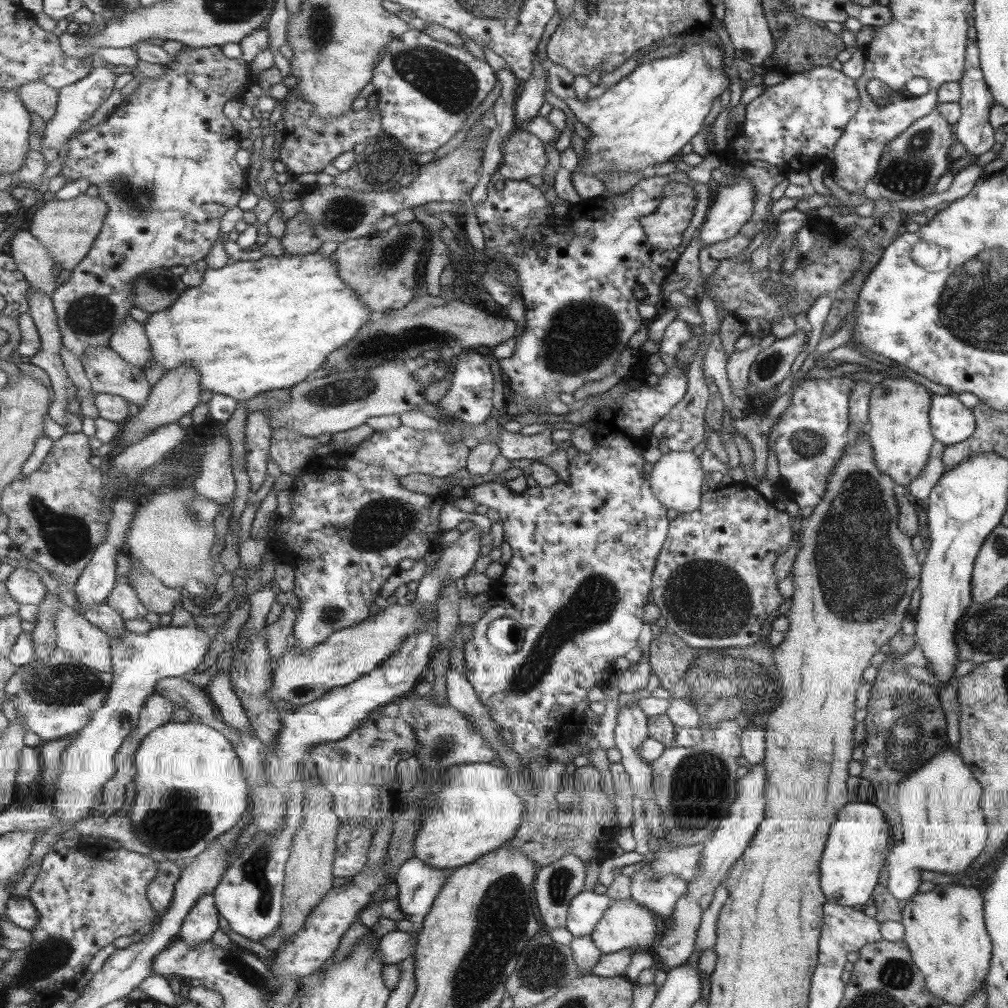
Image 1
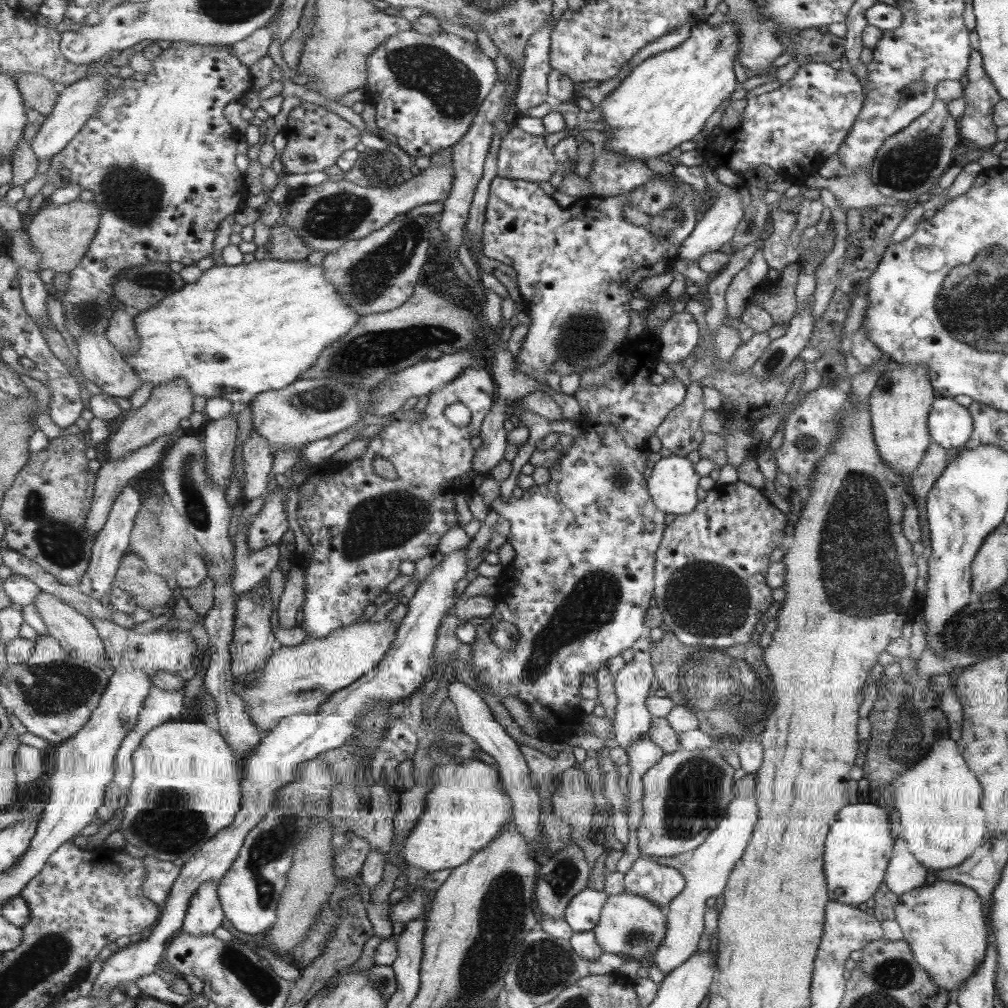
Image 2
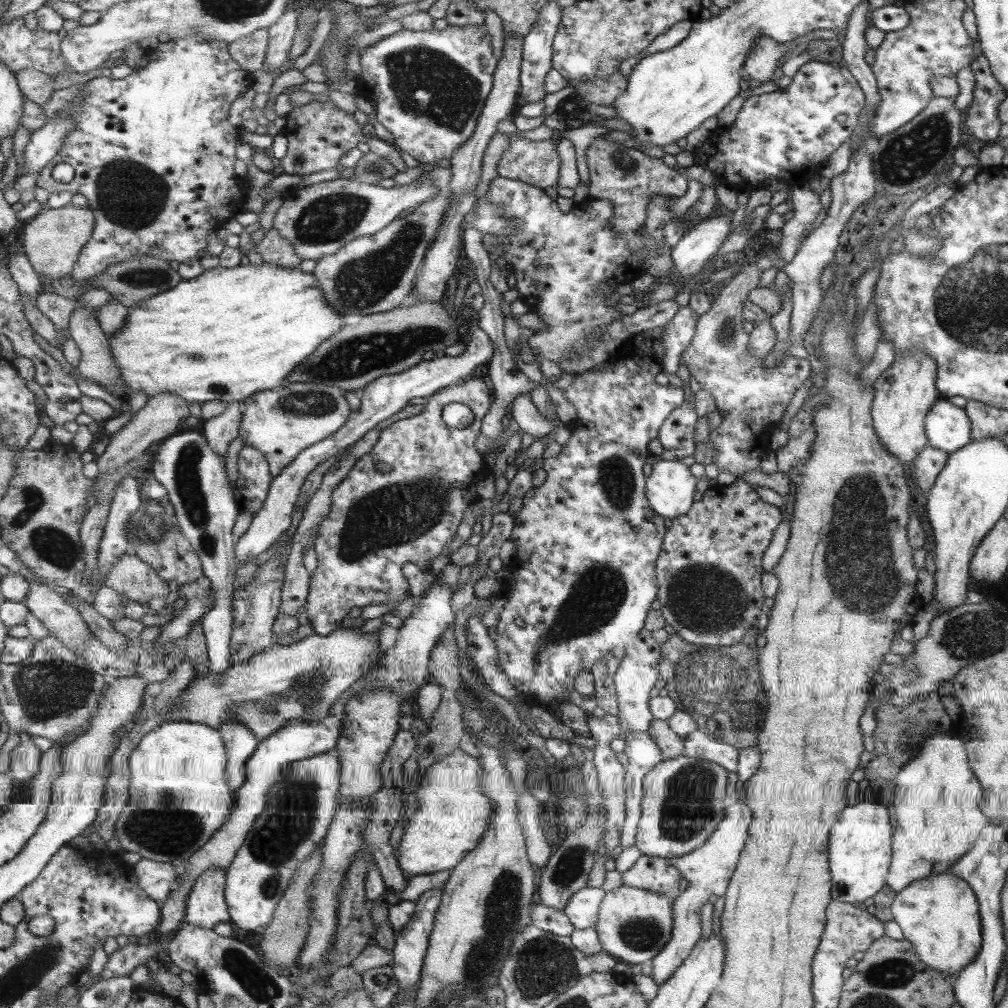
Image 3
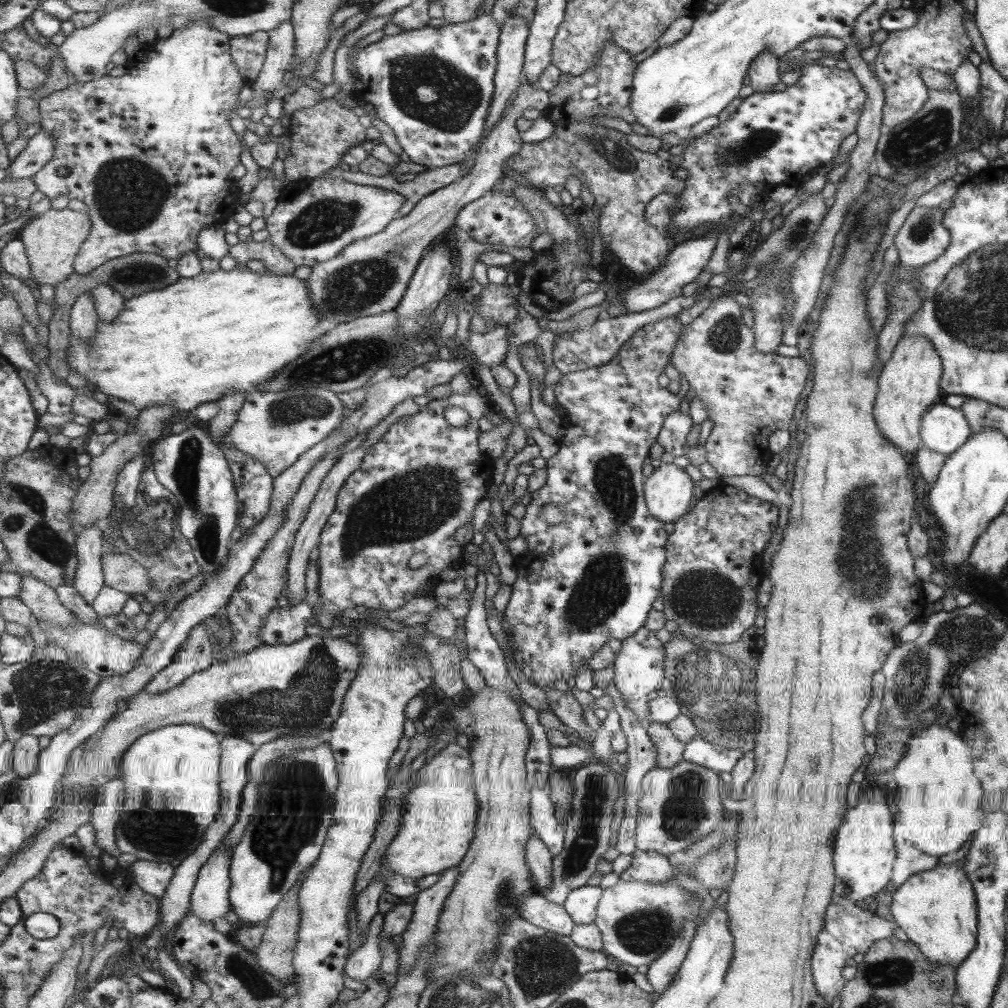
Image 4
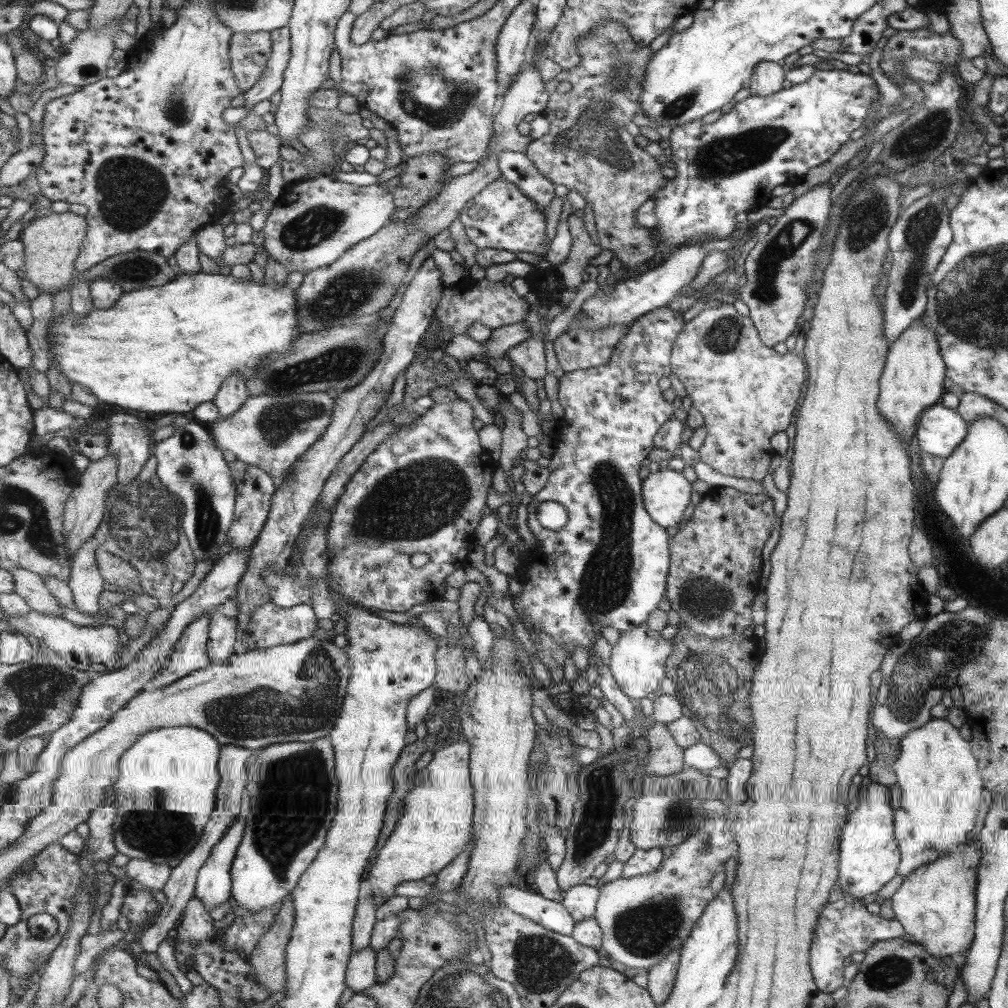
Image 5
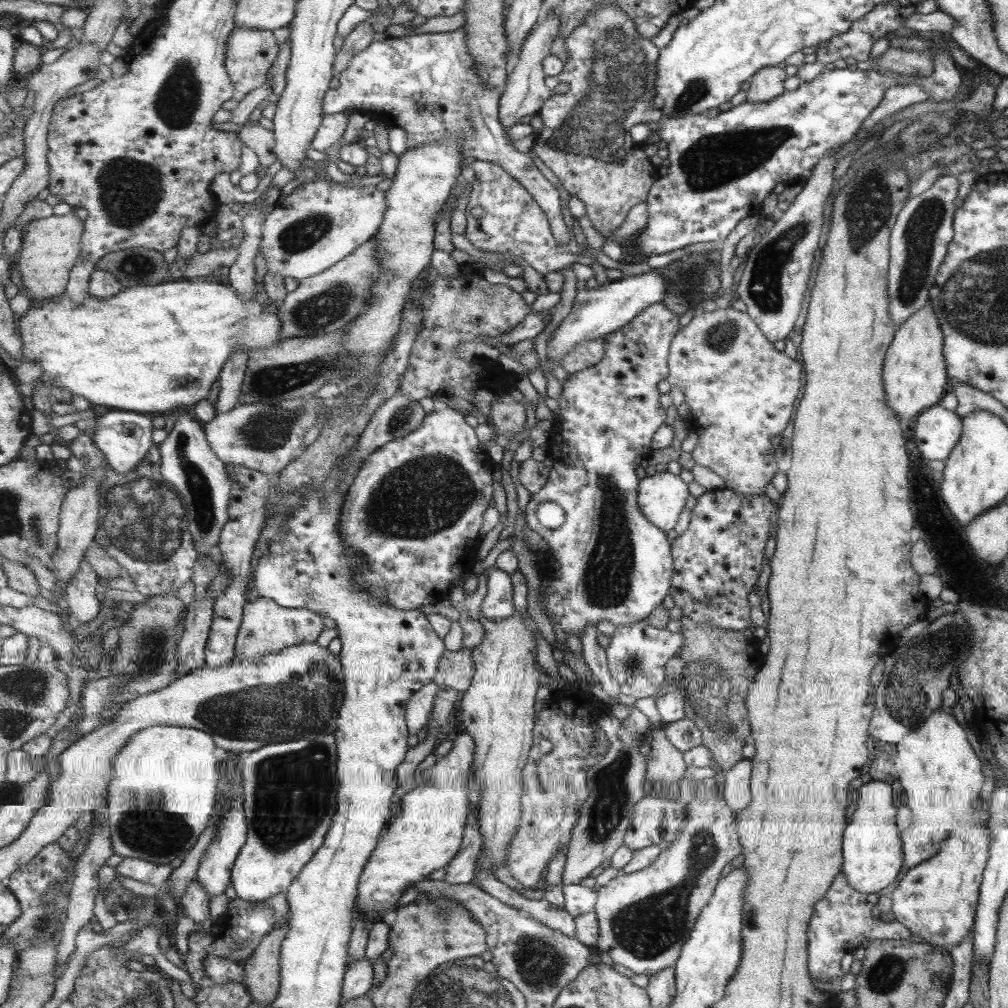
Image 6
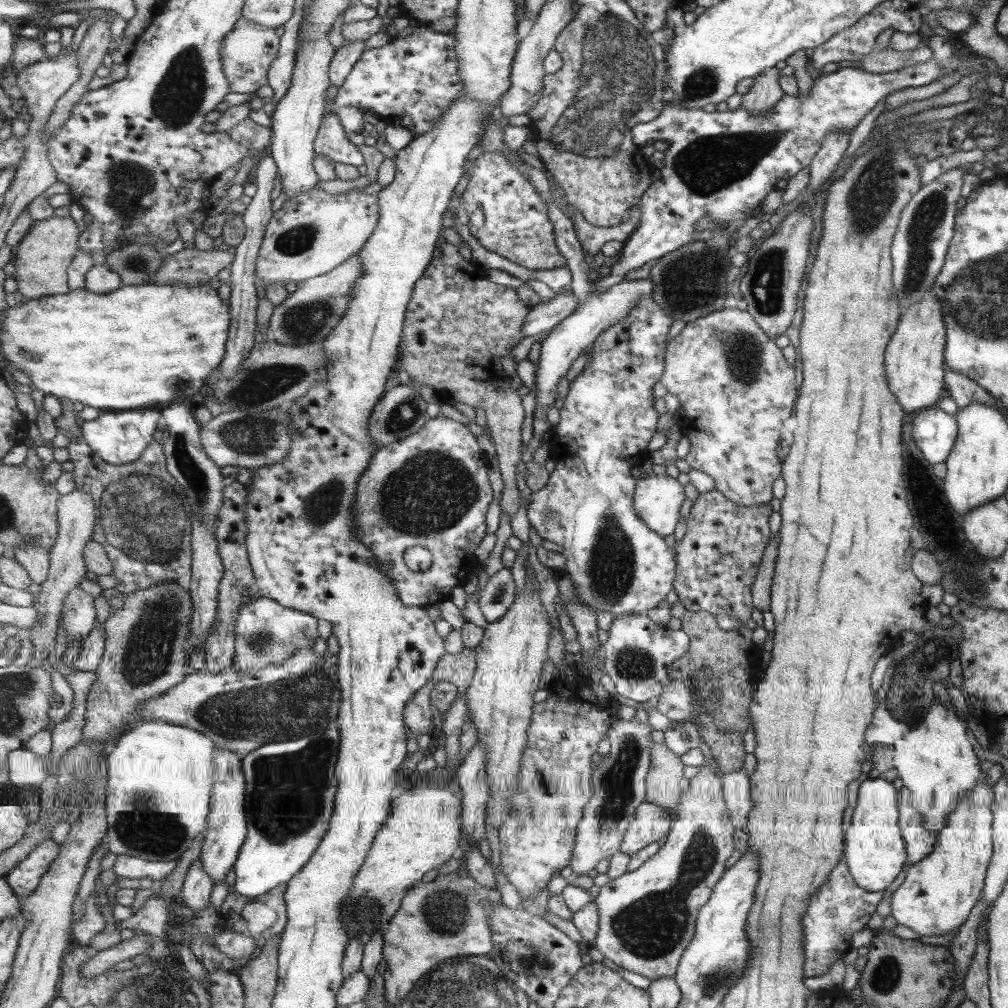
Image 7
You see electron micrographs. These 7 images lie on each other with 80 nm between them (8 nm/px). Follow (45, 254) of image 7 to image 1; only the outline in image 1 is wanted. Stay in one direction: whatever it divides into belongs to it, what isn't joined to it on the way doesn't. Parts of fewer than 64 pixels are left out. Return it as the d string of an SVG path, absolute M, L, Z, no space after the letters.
M79 194L68 200L46 197L44 206L32 216L28 230L51 251L61 268L73 272L91 252L97 235L104 229L110 210L107 203L99 196L85 194Z

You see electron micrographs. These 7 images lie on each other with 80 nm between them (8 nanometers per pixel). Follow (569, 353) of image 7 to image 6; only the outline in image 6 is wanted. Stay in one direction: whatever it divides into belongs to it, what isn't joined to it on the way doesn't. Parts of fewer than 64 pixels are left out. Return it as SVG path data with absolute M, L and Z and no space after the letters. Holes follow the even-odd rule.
M465 27L450 32L420 33L373 41L367 50L357 52L357 56L353 56L351 64L347 66L347 70L340 72L337 77L340 85L336 89L329 90L324 98L325 115L342 113L349 106L357 110L362 109L386 126L403 129L406 133L407 149L427 146L431 142L440 142L446 140L448 136L458 134L464 140L461 148L465 157L472 156L476 160L496 163L528 191L547 216L556 242L563 243L563 248L565 247L569 240L569 233L559 212L560 201L557 190L539 173L527 153L515 150L510 145L502 123L497 122L497 100L500 100L500 91L488 89L486 84L482 83L484 80L475 70L475 58L469 54ZM573 262L573 274L577 278L577 294L572 302L570 312L555 329L552 339L549 341L549 353L546 354L548 359L558 365L560 365L560 358L570 351L574 344L588 343L594 338L615 332L633 320L641 310L656 302L660 303L665 294L666 280L657 271L650 270L639 275L626 276L625 279L608 281L606 288L597 290L588 290L583 287L584 282L591 276L589 265Z

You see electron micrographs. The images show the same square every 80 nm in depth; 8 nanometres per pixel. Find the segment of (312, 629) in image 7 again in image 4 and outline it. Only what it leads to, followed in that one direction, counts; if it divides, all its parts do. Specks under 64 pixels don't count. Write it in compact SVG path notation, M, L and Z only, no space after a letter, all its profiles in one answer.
M307 602L297 606L289 605L287 607L281 607L278 605L278 607L271 612L266 625L262 628L261 636L264 640L263 645L293 644L309 636L305 633L307 626L309 626L309 624L307 624L307 618L313 617L314 614L314 608L307 605Z

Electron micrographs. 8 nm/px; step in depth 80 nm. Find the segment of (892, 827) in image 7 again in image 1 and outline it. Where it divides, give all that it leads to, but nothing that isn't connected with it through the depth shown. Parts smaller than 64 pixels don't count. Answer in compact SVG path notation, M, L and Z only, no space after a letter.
M857 802L843 806L841 818L836 818L832 826L828 832L829 846L825 846L825 856L819 866L821 891L829 903L861 907L871 898L885 856L890 854L887 850L887 824L879 807Z

